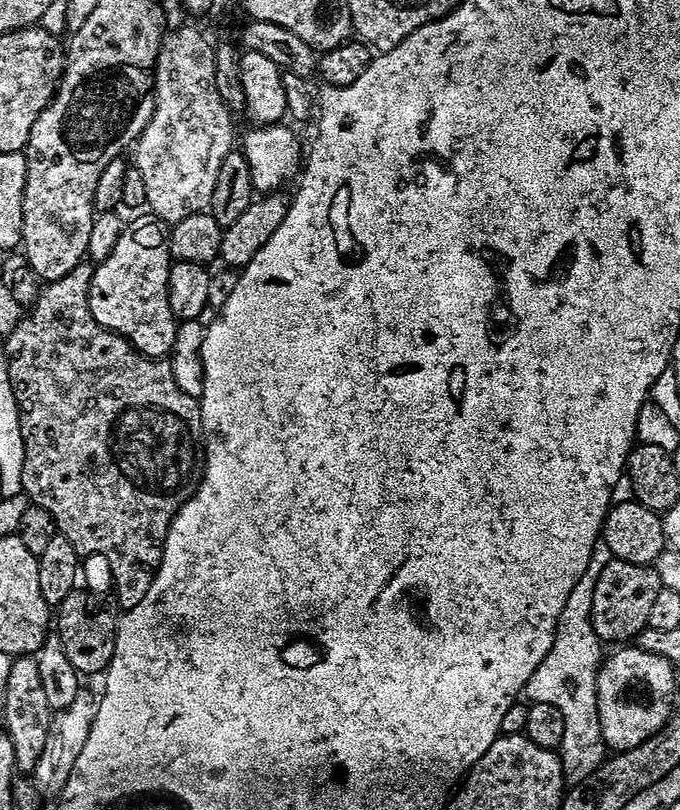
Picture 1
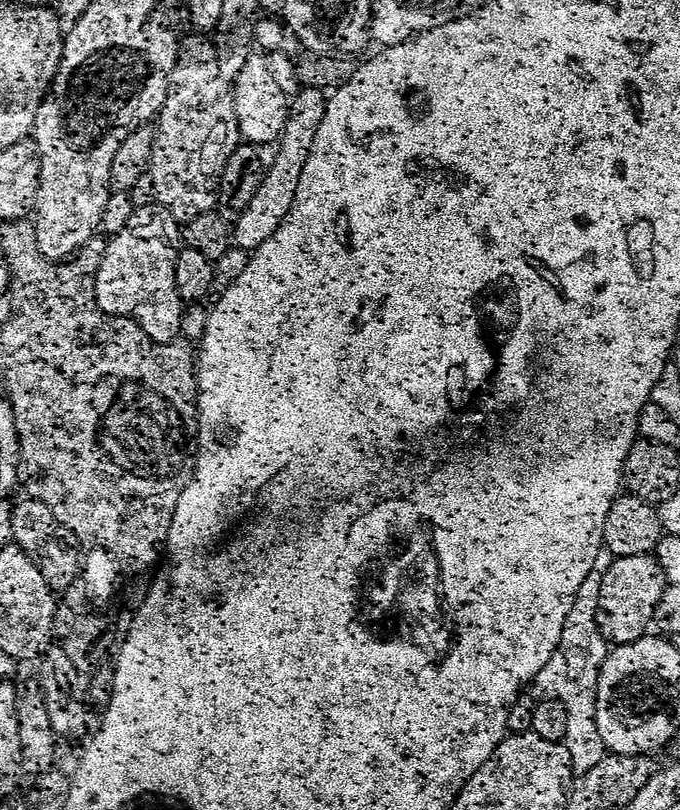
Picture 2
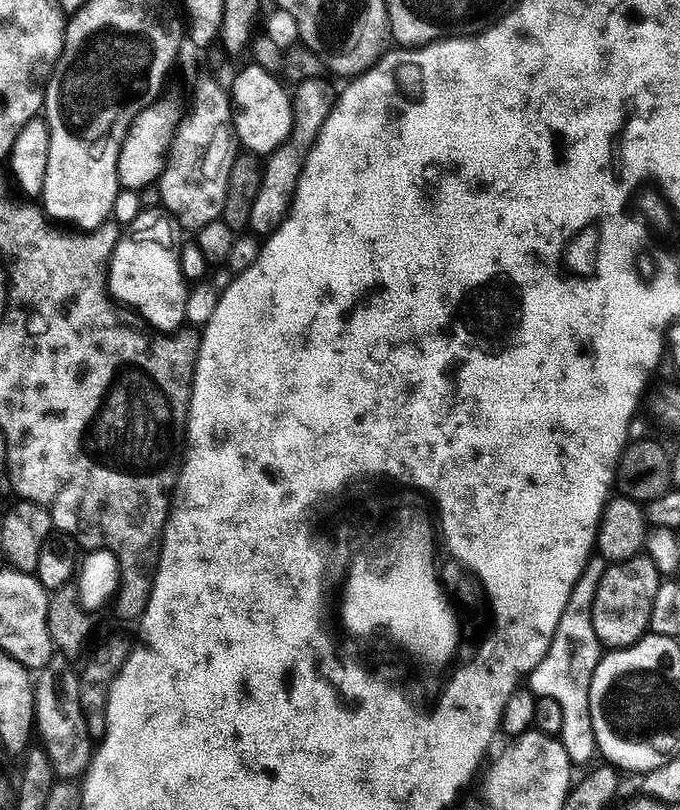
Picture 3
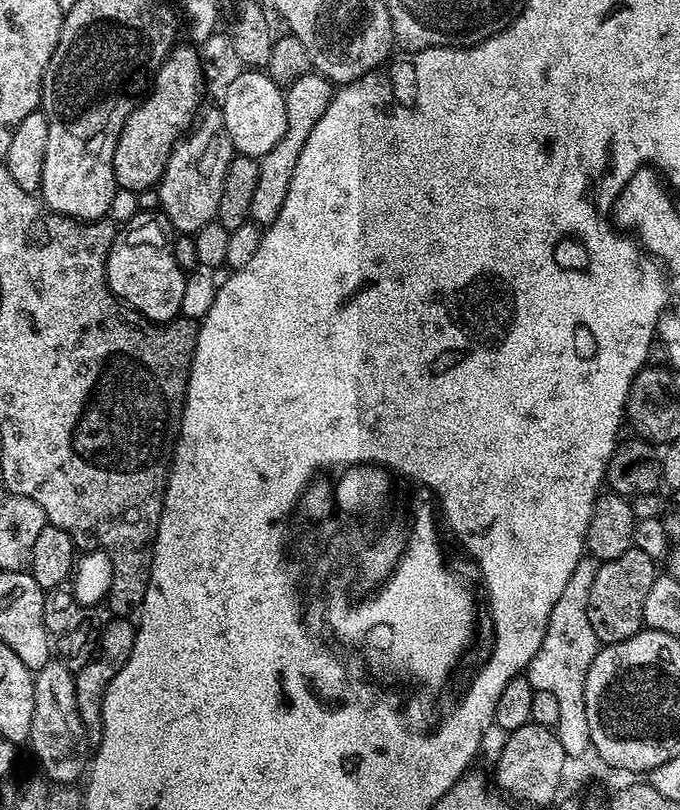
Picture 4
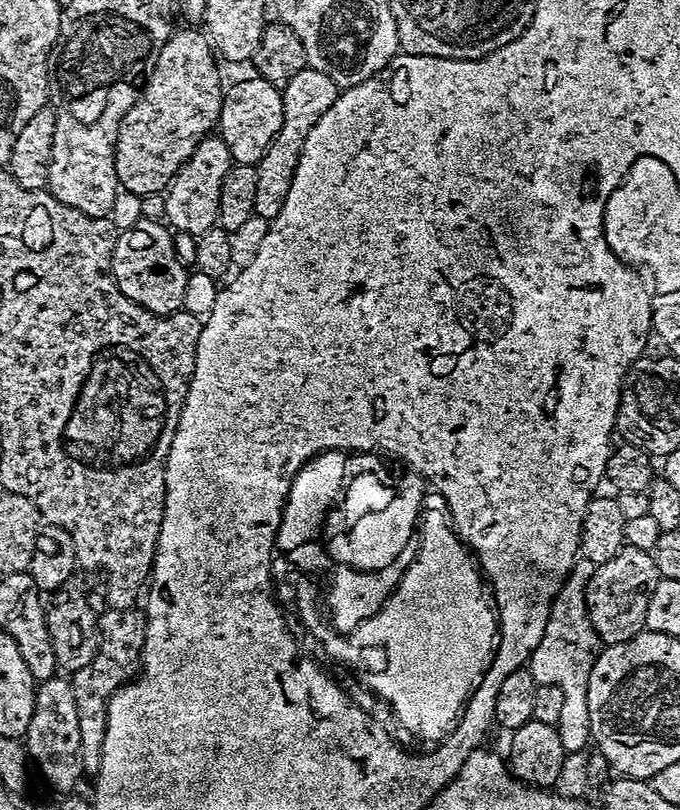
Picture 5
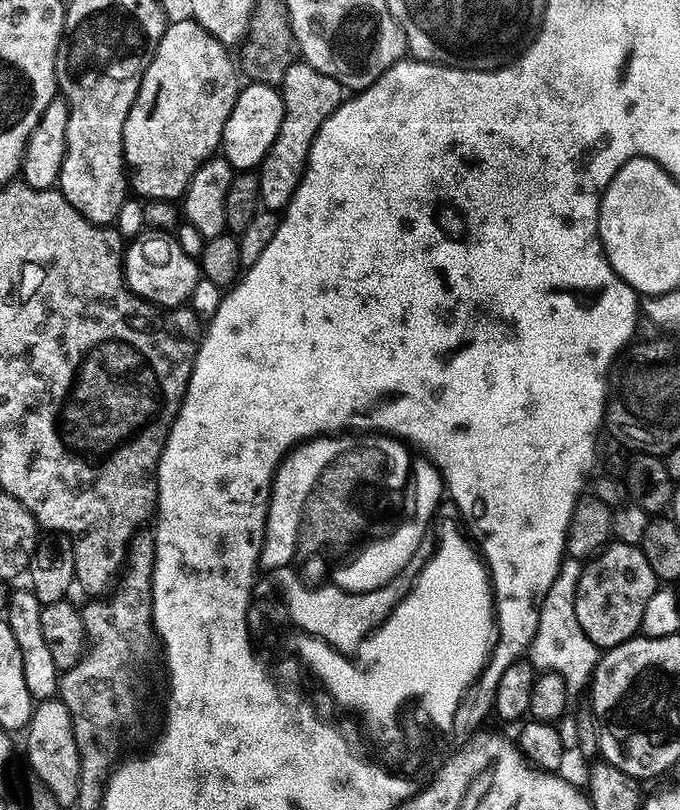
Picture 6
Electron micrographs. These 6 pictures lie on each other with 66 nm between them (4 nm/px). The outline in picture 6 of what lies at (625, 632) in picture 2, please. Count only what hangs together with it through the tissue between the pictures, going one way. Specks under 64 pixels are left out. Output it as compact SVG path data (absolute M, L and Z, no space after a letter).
M619 542L609 543L608 547L601 548L597 556L592 557L581 567L580 577L578 578L578 594L574 598L574 611L578 613L578 626L582 626L582 631L586 633L586 638L590 638L590 642L594 642L594 646L598 649L607 650L618 646L622 642L632 639L633 636L640 632L640 623L642 622L642 614L646 610L646 602L650 602L650 594L654 594L657 587L658 581L654 570L650 570L650 562L646 562L646 554L642 554L639 546Z

